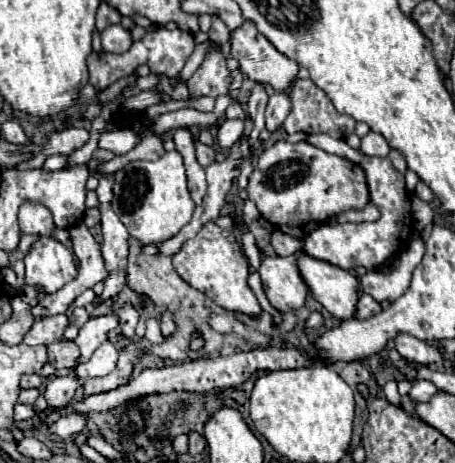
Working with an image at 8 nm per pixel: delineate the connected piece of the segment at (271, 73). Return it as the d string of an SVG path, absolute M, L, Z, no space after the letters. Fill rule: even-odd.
M246 20L242 26L238 26L234 32L232 32L232 54L238 58L240 62L240 68L242 72L252 80L252 82L260 82L264 86L272 86L276 88L278 92L286 90L294 80L296 80L296 74L298 74L298 64L294 60L290 60L288 56L284 56L282 52L278 52L270 40L258 32L256 24Z

